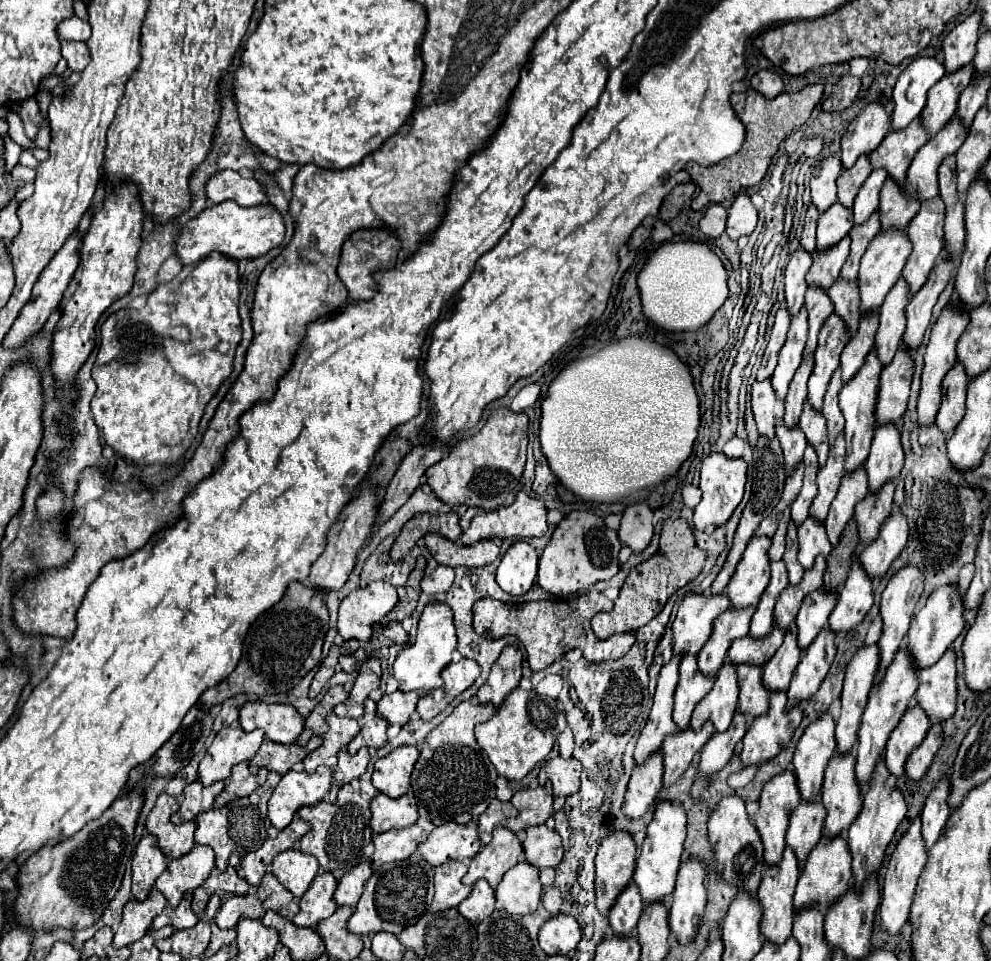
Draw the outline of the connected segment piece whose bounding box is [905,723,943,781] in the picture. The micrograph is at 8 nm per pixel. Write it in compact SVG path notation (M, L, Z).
M931 723L927 737L923 739L923 743L919 747L915 747L907 761L905 761L905 773L909 779L921 779L929 767L929 763L933 761L935 753L939 751L943 741L943 731L941 731L941 723Z

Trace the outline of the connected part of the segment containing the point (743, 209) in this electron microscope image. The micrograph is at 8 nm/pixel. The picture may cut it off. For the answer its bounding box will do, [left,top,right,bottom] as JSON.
[727,193,757,239]

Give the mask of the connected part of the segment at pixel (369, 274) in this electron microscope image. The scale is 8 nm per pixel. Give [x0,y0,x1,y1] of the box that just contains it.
[337,229,401,301]

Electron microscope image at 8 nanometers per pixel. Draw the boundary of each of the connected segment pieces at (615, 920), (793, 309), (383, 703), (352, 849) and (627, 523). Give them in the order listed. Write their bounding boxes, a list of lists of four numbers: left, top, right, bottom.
[[609,881,643,935],[785,249,811,315],[377,691,427,725],[299,785,371,871],[619,503,653,553]]

